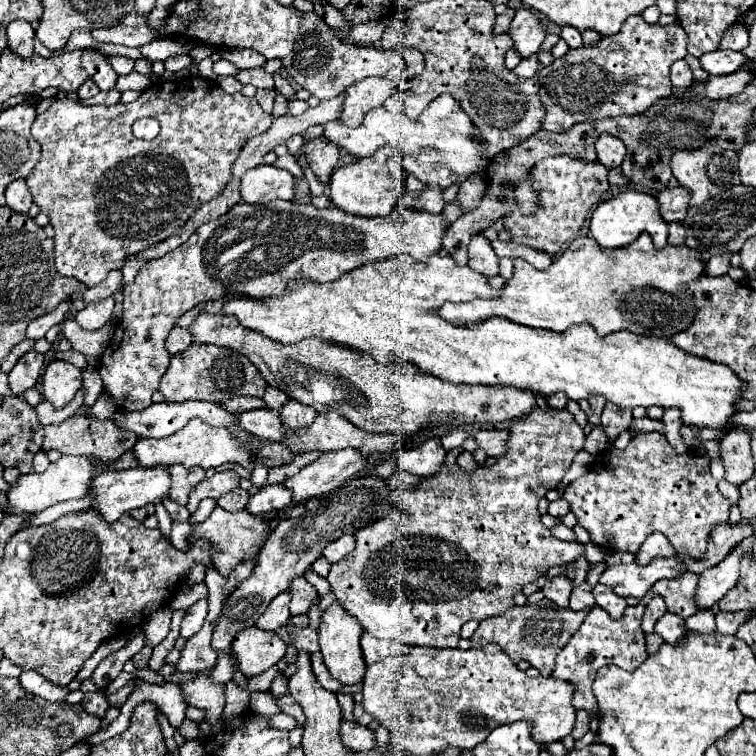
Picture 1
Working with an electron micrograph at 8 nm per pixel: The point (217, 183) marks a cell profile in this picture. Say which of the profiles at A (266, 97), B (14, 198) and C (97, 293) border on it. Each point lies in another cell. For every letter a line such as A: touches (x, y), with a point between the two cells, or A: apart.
A: touches (261, 106)
B: touches (28, 191)
C: touches (104, 278)

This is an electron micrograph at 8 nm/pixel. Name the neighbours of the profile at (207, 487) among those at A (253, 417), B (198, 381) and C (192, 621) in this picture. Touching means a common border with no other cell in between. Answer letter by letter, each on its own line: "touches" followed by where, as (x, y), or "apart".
A: apart
B: apart
C: apart

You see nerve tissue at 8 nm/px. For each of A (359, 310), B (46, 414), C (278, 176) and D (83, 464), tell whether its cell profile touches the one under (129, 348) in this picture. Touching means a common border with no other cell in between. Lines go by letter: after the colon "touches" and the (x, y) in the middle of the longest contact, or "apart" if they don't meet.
A: touches (341, 275)
B: apart
C: touches (266, 203)
D: apart

